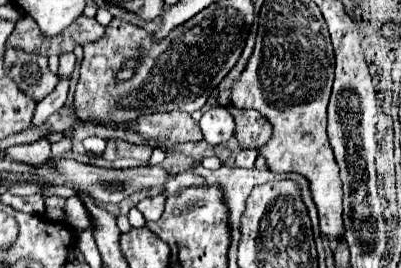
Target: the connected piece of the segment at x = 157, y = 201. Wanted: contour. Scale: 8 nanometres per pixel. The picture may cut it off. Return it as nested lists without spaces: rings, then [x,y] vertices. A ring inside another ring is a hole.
[[[164,195],[146,197],[136,207],[142,211],[142,215],[146,217],[146,221],[156,221],[162,215],[162,211],[164,211],[164,201],[166,201]]]

